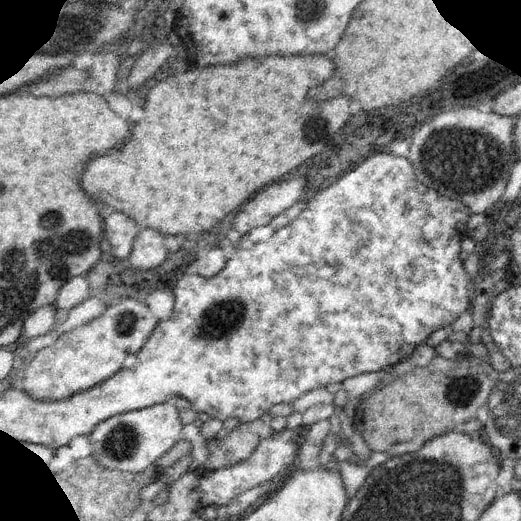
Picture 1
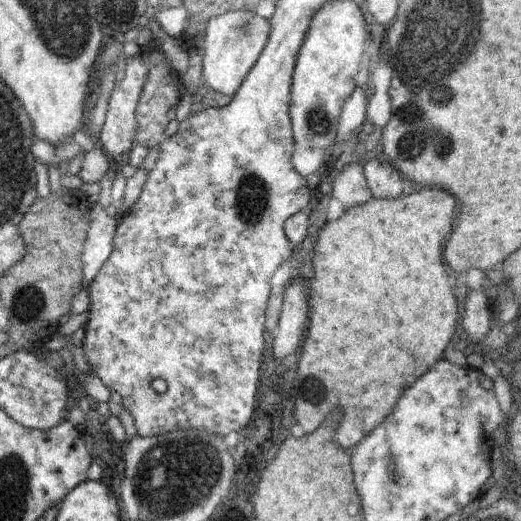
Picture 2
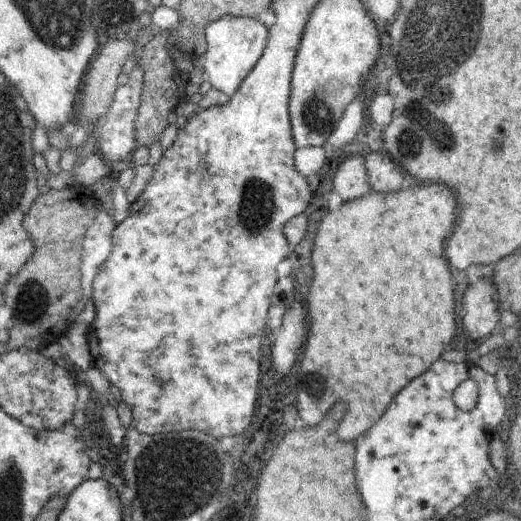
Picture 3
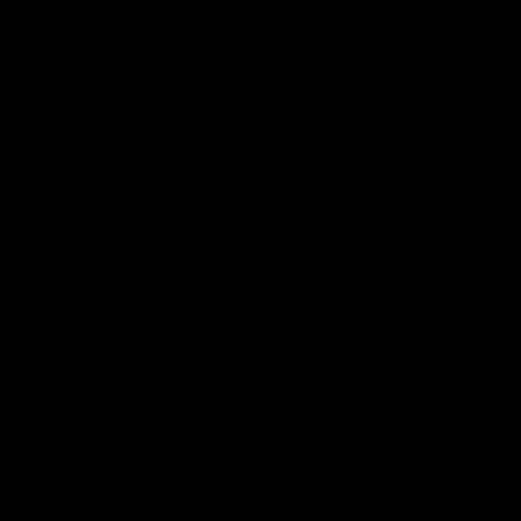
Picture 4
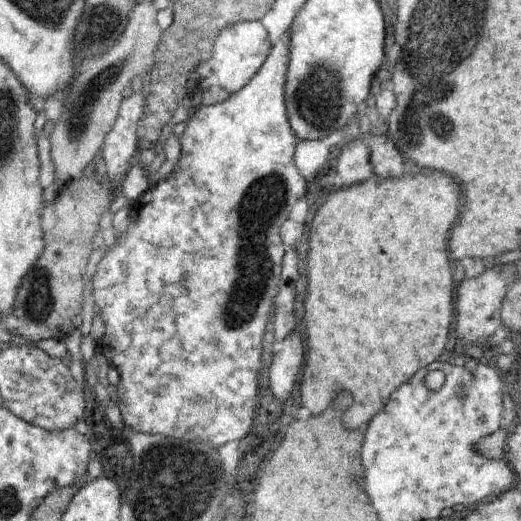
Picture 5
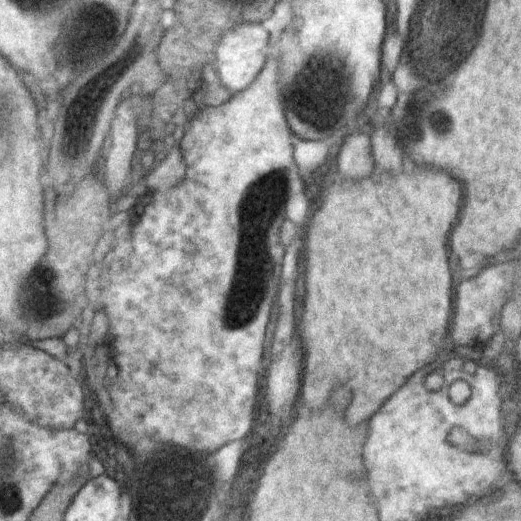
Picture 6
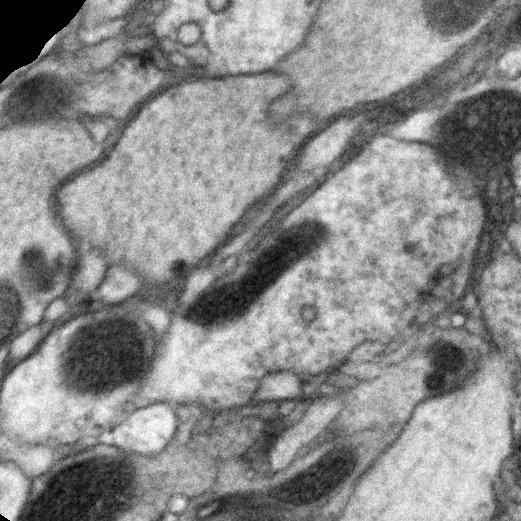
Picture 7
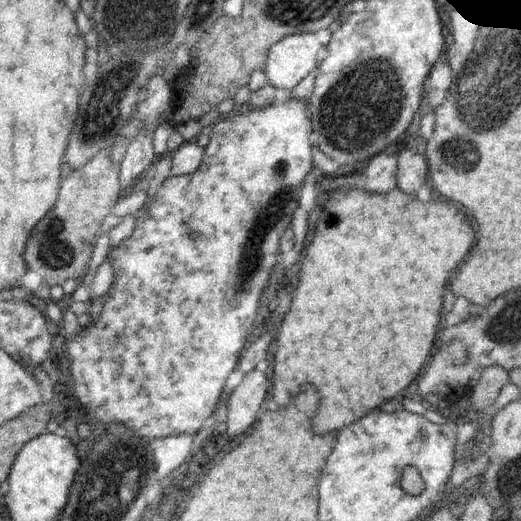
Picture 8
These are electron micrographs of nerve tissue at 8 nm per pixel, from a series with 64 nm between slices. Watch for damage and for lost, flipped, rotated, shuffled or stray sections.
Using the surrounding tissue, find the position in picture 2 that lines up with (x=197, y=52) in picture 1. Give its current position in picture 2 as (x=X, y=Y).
(x=448, y=371)

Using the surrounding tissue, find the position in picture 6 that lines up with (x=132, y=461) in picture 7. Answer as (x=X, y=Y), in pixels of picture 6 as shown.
(x=234, y=24)

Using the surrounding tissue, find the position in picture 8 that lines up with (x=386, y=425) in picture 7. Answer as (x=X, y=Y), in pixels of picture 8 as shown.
(x=77, y=166)

